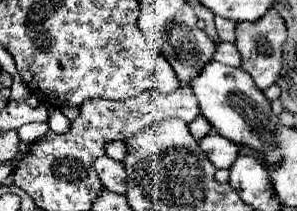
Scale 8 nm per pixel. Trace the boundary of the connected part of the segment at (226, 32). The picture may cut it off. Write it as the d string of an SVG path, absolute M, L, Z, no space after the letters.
M215 16L215 28L217 28L219 38L223 42L231 42L231 44L235 42L235 26L237 26L235 20L227 20L227 18Z

